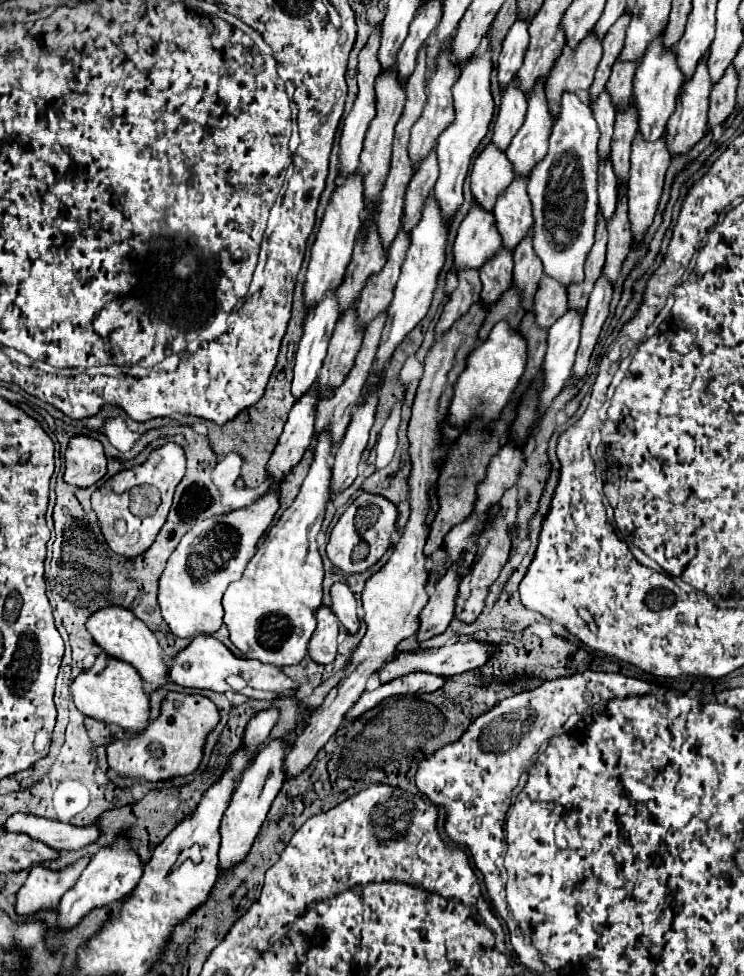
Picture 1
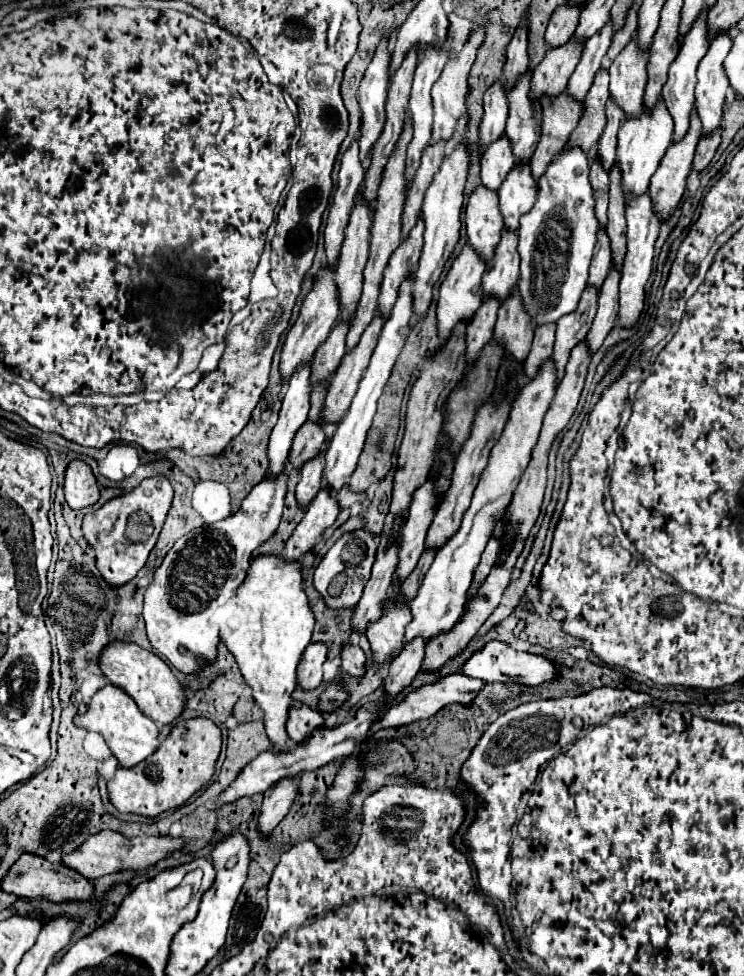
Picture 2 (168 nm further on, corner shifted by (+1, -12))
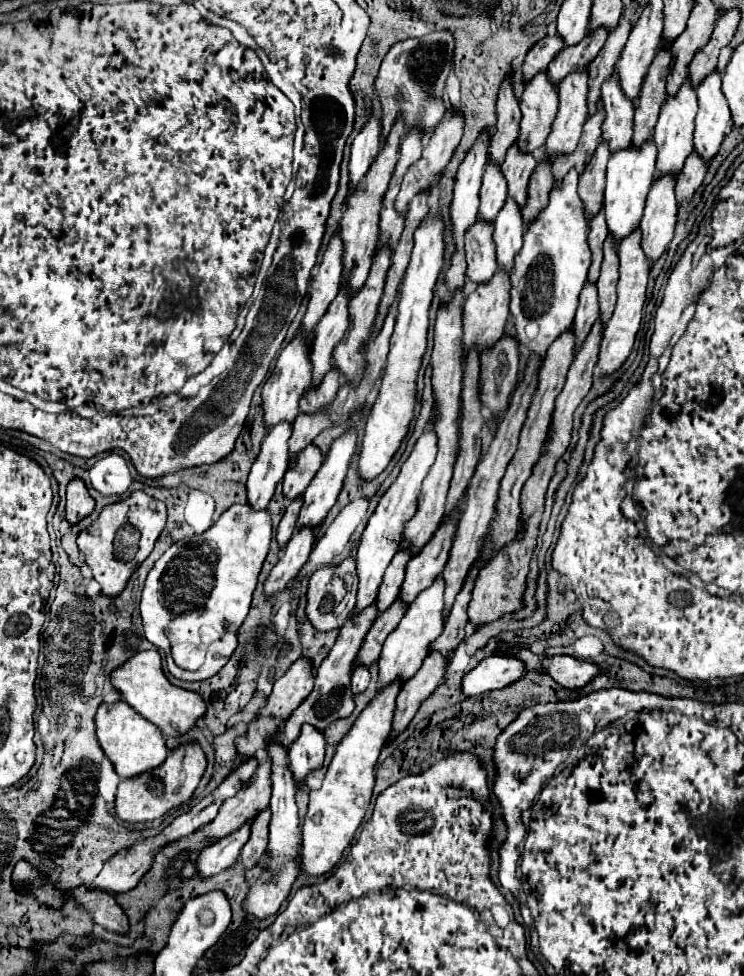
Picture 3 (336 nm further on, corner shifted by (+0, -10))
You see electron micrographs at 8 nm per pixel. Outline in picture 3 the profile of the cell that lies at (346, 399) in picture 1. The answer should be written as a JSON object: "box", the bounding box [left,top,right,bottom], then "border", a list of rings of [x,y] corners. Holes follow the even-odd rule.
{"box":[276,496,302,548],"border":[[[298,496],[294,502],[288,504],[286,508],[286,514],[278,526],[278,532],[276,532],[276,538],[278,538],[278,544],[280,548],[286,546],[286,542],[290,540],[290,536],[294,534],[296,530],[296,520],[298,520],[298,514],[300,514],[300,504],[302,504],[302,496]]]}

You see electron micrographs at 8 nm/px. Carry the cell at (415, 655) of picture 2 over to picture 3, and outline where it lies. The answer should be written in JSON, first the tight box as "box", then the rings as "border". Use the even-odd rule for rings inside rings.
{"box":[302,678,402,876],"border":[[[396,678],[392,684],[386,684],[376,692],[376,696],[352,724],[350,732],[338,744],[322,788],[310,792],[308,814],[302,826],[302,866],[308,874],[318,876],[334,868],[334,864],[342,858],[344,850],[352,844],[356,830],[362,824],[362,818],[366,816],[372,800],[372,788],[376,782],[376,762],[392,730],[392,716],[400,688],[402,680]]]}

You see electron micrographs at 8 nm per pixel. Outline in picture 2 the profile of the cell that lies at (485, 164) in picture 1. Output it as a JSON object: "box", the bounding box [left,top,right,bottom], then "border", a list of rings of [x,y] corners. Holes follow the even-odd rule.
{"box":[465,186,503,264],"border":[[[479,186],[465,206],[467,242],[487,264],[495,256],[495,248],[501,240],[503,230],[503,218],[499,218],[497,202],[497,194],[491,194],[491,190],[483,190]]]}

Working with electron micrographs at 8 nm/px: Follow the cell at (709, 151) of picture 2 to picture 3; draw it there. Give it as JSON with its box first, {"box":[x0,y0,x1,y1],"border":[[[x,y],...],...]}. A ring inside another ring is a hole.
{"box":[676,152,708,204],"border":[[[692,152],[688,156],[682,172],[676,178],[676,198],[678,198],[678,204],[682,204],[682,200],[690,200],[692,198],[696,188],[702,184],[706,172],[708,172],[708,164],[704,164],[704,160],[700,160],[700,156],[696,156]]]}

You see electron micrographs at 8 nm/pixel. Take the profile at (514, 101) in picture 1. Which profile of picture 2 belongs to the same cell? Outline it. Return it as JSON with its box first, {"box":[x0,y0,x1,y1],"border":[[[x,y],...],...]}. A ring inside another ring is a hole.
{"box":[481,138,515,192],"border":[[[499,138],[487,148],[487,154],[481,156],[481,184],[497,192],[505,176],[513,170],[515,158],[507,138]]]}

